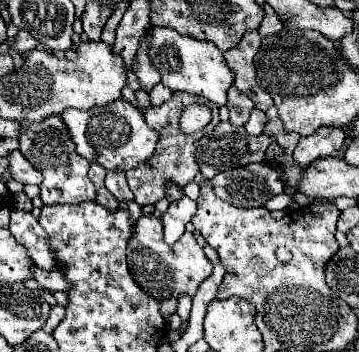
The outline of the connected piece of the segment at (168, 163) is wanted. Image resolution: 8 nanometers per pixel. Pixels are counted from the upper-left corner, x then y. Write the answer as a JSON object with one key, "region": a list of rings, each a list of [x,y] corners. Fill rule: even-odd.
{"region":[[[174,92],[172,98],[168,102],[164,102],[162,106],[150,106],[146,110],[146,124],[150,128],[154,128],[154,132],[158,132],[158,144],[156,144],[156,152],[150,160],[146,160],[146,164],[134,168],[134,172],[126,174],[128,178],[128,186],[130,190],[134,192],[134,200],[140,204],[140,206],[148,206],[148,204],[154,204],[158,202],[160,198],[164,198],[164,182],[170,180],[178,186],[186,186],[196,174],[198,174],[198,162],[196,162],[196,146],[198,142],[210,134],[216,126],[218,126],[220,118],[218,118],[218,106],[208,100],[204,100],[202,96],[192,96],[188,92]],[[205,103],[212,110],[212,120],[206,128],[190,136],[186,136],[180,128],[178,128],[178,118],[182,116],[184,108],[190,106],[190,104]]]}

